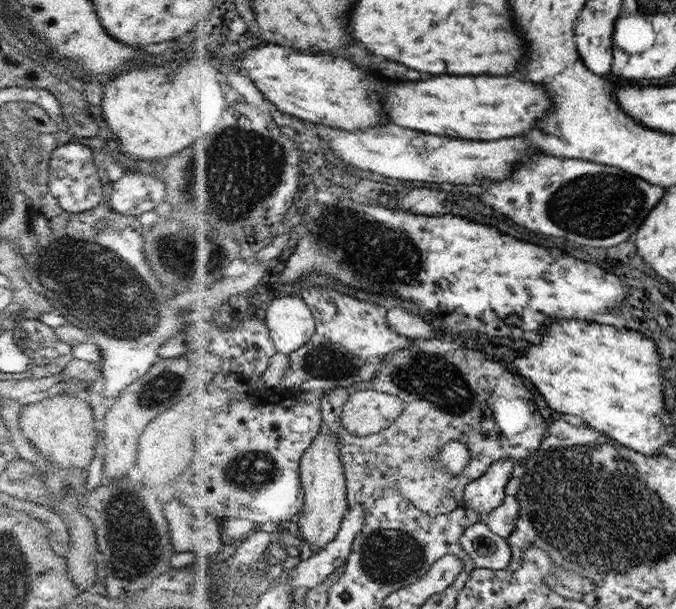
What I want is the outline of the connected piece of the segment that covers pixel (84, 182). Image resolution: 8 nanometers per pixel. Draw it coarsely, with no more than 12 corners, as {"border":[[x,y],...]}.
{"border":[[73,141],[47,158],[47,188],[68,212],[103,201],[94,148]]}

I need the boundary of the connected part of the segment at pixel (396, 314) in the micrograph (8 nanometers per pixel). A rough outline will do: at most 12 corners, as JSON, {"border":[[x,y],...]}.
{"border":[[401,306],[388,309],[388,326],[412,340],[435,338],[429,321]]}

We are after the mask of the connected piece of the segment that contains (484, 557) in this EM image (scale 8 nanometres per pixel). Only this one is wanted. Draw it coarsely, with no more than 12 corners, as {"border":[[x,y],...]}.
{"border":[[484,521],[458,542],[476,569],[510,565],[507,538]]}

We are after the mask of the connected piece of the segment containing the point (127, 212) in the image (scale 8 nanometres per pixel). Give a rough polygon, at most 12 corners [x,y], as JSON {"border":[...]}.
{"border":[[126,174],[110,205],[124,216],[160,211],[162,182]]}

